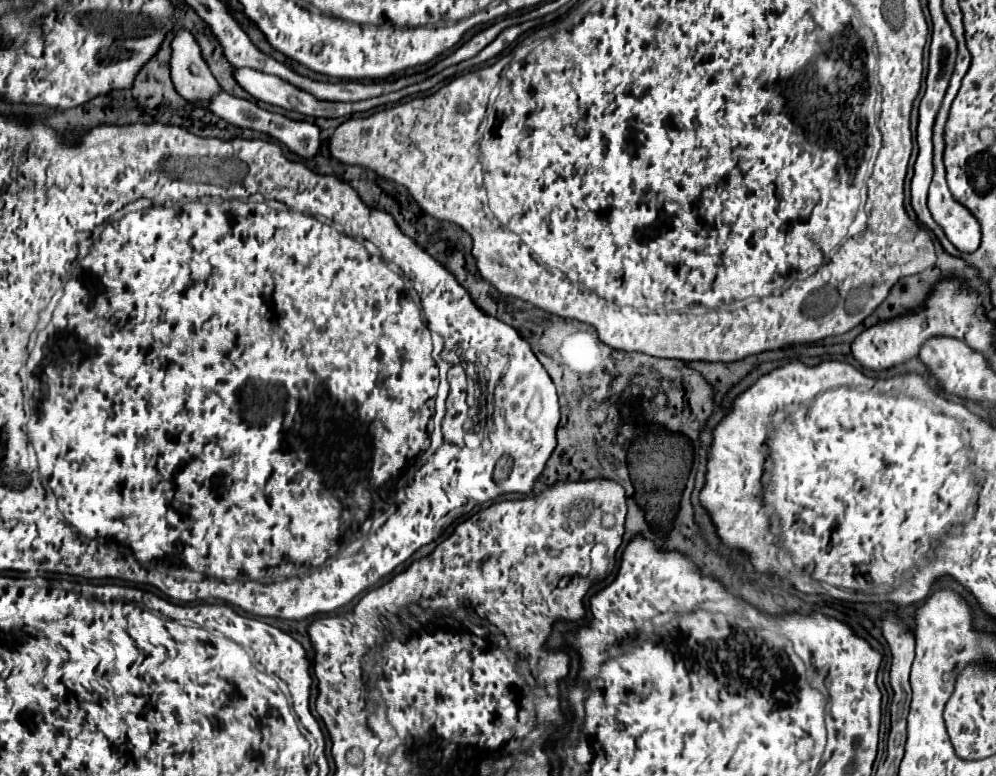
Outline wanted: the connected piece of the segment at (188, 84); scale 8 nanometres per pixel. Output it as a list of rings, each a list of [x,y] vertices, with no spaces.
[[[178,30],[170,46],[170,74],[174,88],[182,98],[210,98],[214,90],[220,90],[200,54],[200,46],[188,30]]]

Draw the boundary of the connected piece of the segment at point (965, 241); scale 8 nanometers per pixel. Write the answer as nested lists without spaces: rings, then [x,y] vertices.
[[[938,152],[934,154],[934,178],[930,184],[928,208],[934,220],[944,228],[948,240],[960,252],[974,252],[980,246],[980,224],[974,214],[952,196],[946,184],[944,162],[938,160]]]

